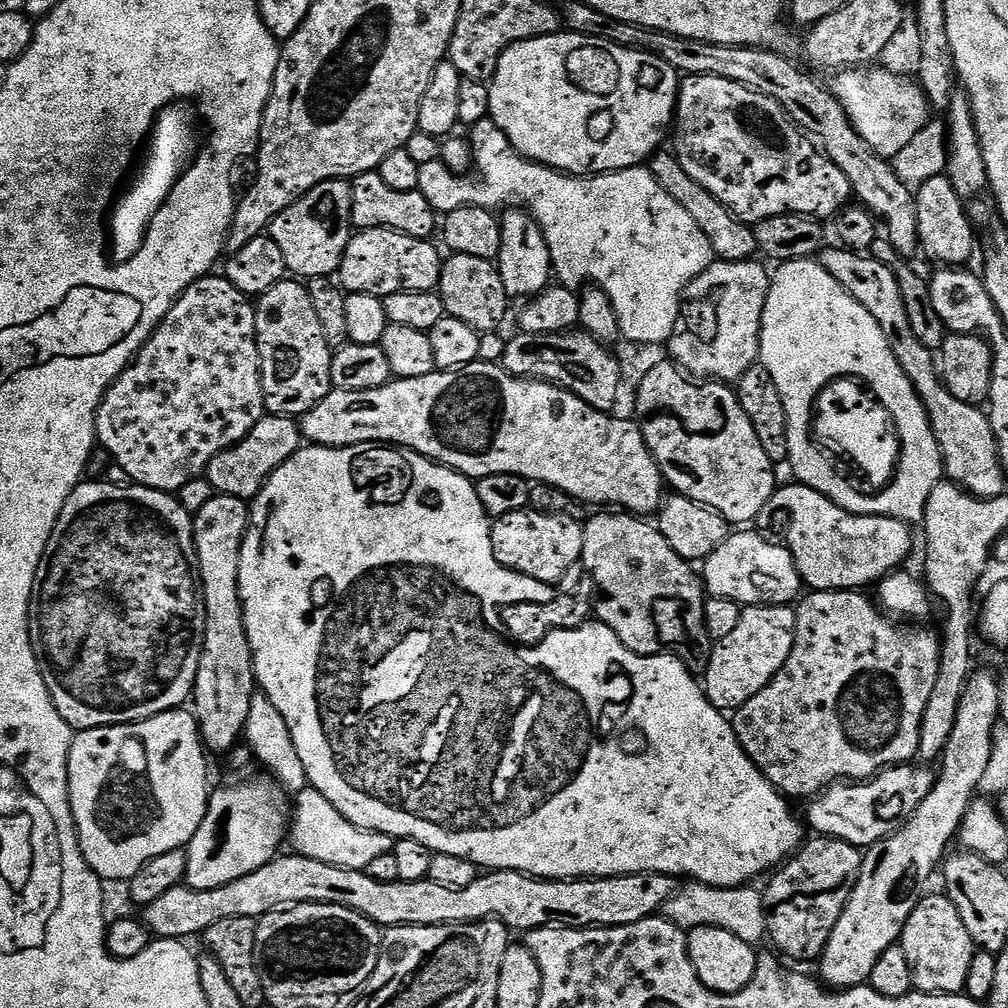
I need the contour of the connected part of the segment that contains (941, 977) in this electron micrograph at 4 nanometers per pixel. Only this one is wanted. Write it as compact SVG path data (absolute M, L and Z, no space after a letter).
M946 894L939 895L925 895L916 903L904 927L902 946L910 962L912 983L919 991L960 994L964 990L970 962L978 949L972 943L970 930L966 930L966 922L962 922L954 902L950 902Z

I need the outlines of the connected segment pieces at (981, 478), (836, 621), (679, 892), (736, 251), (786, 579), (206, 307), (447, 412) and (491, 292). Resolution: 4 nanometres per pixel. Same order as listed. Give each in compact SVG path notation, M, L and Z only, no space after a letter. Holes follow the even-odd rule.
M843 246L825 247L819 253L818 263L830 273L839 284L882 326L882 334L886 334L886 342L890 342L890 350L894 350L894 358L898 358L898 366L910 378L918 398L928 415L930 426L934 430L934 438L938 442L940 457L944 459L944 476L952 483L965 488L972 496L983 500L993 500L1005 495L1005 469L1000 467L1000 455L994 438L992 423L988 420L987 411L975 404L963 404L950 394L938 371L938 360L933 349L922 346L910 327L910 316L906 314L906 302L902 298L902 290L898 290L901 277L894 275L890 266L878 262L870 254L851 252Z
M845 590L842 592L818 592L809 591L803 599L795 605L796 628L793 630L794 646L790 650L790 658L774 674L774 678L746 702L746 706L736 709L731 713L730 723L742 750L758 766L758 770L764 772L764 777L785 797L808 796L815 798L832 785L841 782L859 782L870 780L878 772L893 766L899 766L916 760L918 750L918 738L922 730L922 714L926 714L926 702L930 702L930 693L934 690L934 682L938 679L940 666L940 647L942 640L928 628L915 628L912 622L897 622L889 618L875 603L872 604L864 597L865 593L860 590Z
M688 882L677 887L676 893L664 903L663 915L674 926L683 928L689 933L702 926L714 926L722 930L730 930L730 934L738 934L742 942L753 946L765 943L768 927L766 926L766 910L764 909L763 891L756 886L743 888L715 888L709 884Z
M657 151L656 155L652 157L650 170L654 174L658 186L662 186L662 190L666 190L666 194L670 194L670 198L674 198L674 202L678 202L678 206L683 206L690 213L690 218L694 218L694 222L698 222L698 230L702 230L702 234L706 234L712 247L713 257L716 260L729 260L730 262L753 259L760 251L756 241L755 227L733 216L730 209L722 206L722 202L718 202L718 198L714 198L714 194L710 194L710 190L698 186L698 182L694 182L694 178L690 178L690 174L686 174L686 170L682 170L682 162L676 155L671 151L664 151Z
M752 530L733 531L726 542L703 561L702 579L707 595L726 598L741 606L791 605L801 595L802 581L790 550L783 543L771 544L766 537L748 531Z
M216 275L203 276L177 298L140 353L108 387L96 411L99 447L116 459L133 485L179 493L187 483L203 477L215 456L242 442L266 415L253 301L223 275Z
M481 359L453 372L437 370L422 378L393 378L378 390L347 392L335 389L305 416L299 417L298 423L301 437L318 448L391 444L414 450L420 456L461 472L473 481L490 474L514 474L537 485L549 484L552 488L561 488L576 500L600 504L596 506L615 506L641 518L655 517L666 499L666 481L656 465L656 459L645 446L644 433L635 419L619 420L616 414L594 410L594 406L582 402L582 398L556 384L527 376L511 376L499 363Z
M452 254L441 263L438 289L445 313L458 322L466 322L478 333L495 333L508 316L510 297L500 277L500 269L491 260L470 258L470 254ZM449 259L449 260L448 260Z

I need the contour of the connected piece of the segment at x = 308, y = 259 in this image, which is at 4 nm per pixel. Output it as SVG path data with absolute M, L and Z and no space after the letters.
M327 180L294 202L272 220L267 235L282 249L289 273L296 278L335 277L346 246L352 240L352 186L346 180Z

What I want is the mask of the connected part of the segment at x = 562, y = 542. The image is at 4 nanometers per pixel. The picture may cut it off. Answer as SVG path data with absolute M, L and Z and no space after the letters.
M529 506L491 521L494 558L498 558L503 568L556 586L572 566L581 563L584 526L572 516L555 516L552 512L535 512L534 509Z

